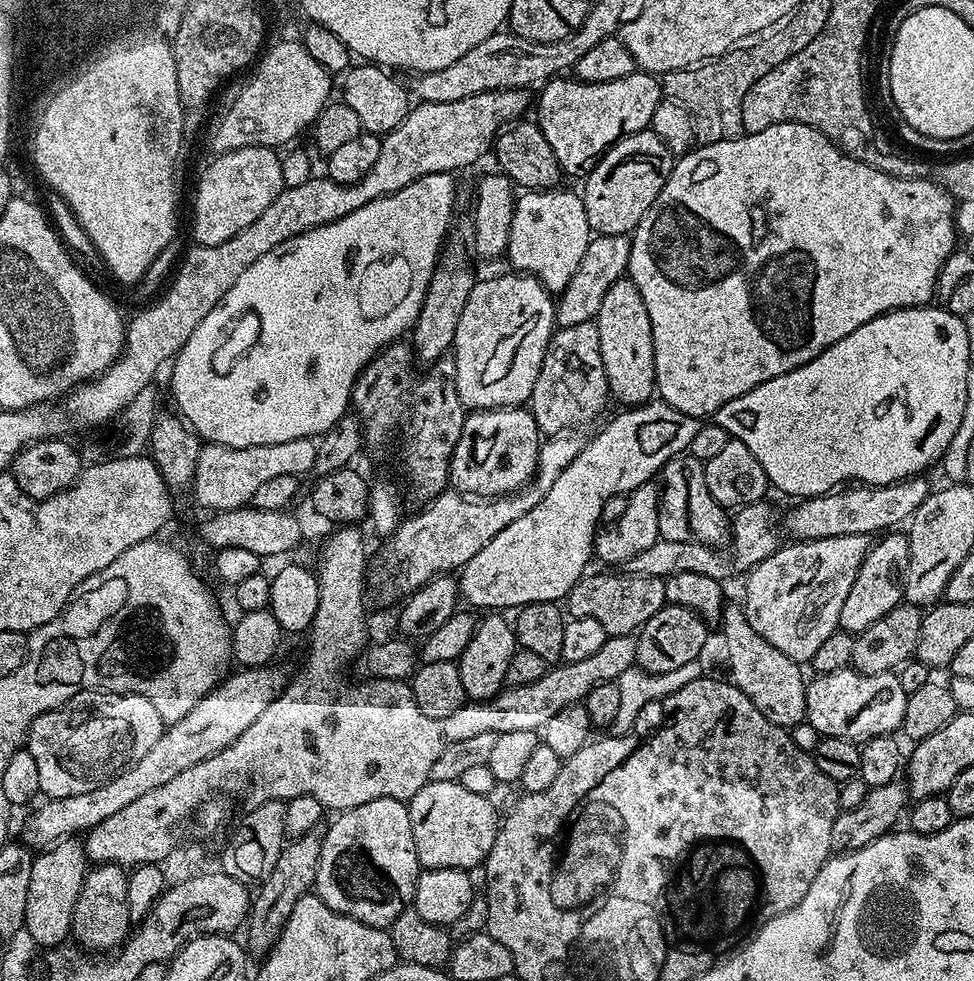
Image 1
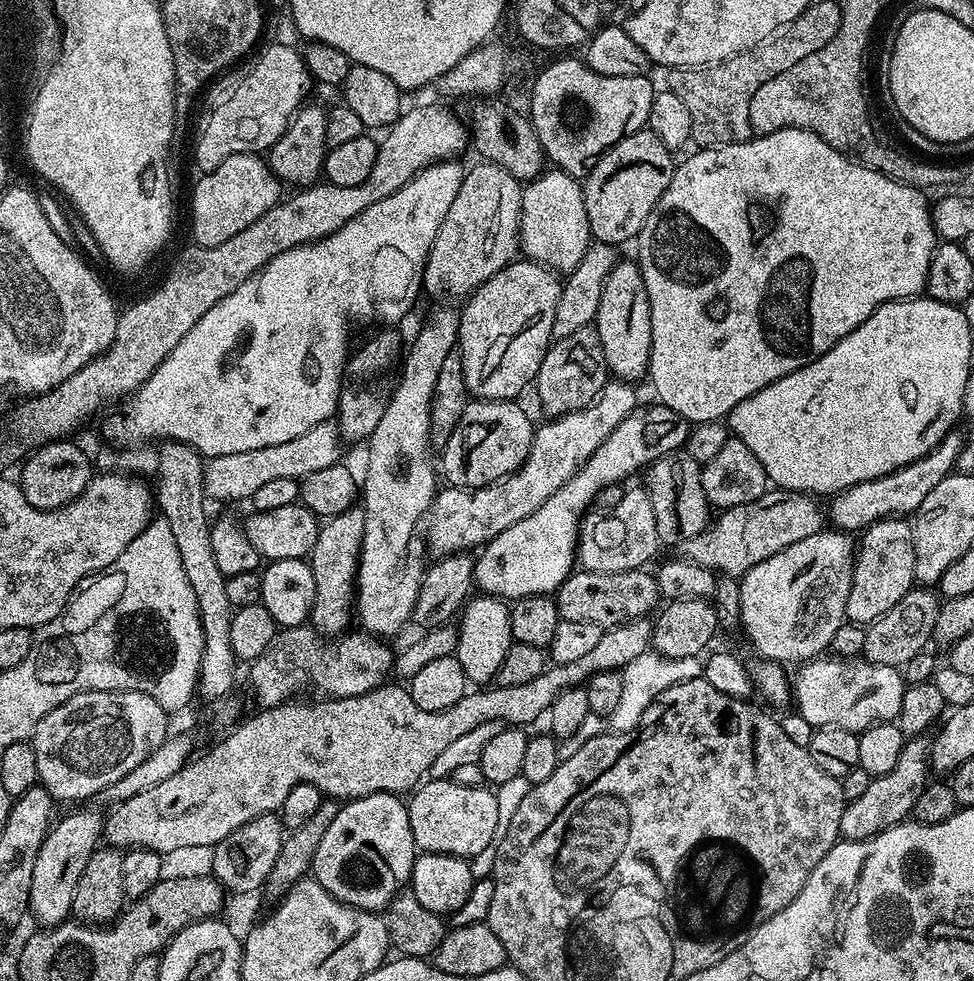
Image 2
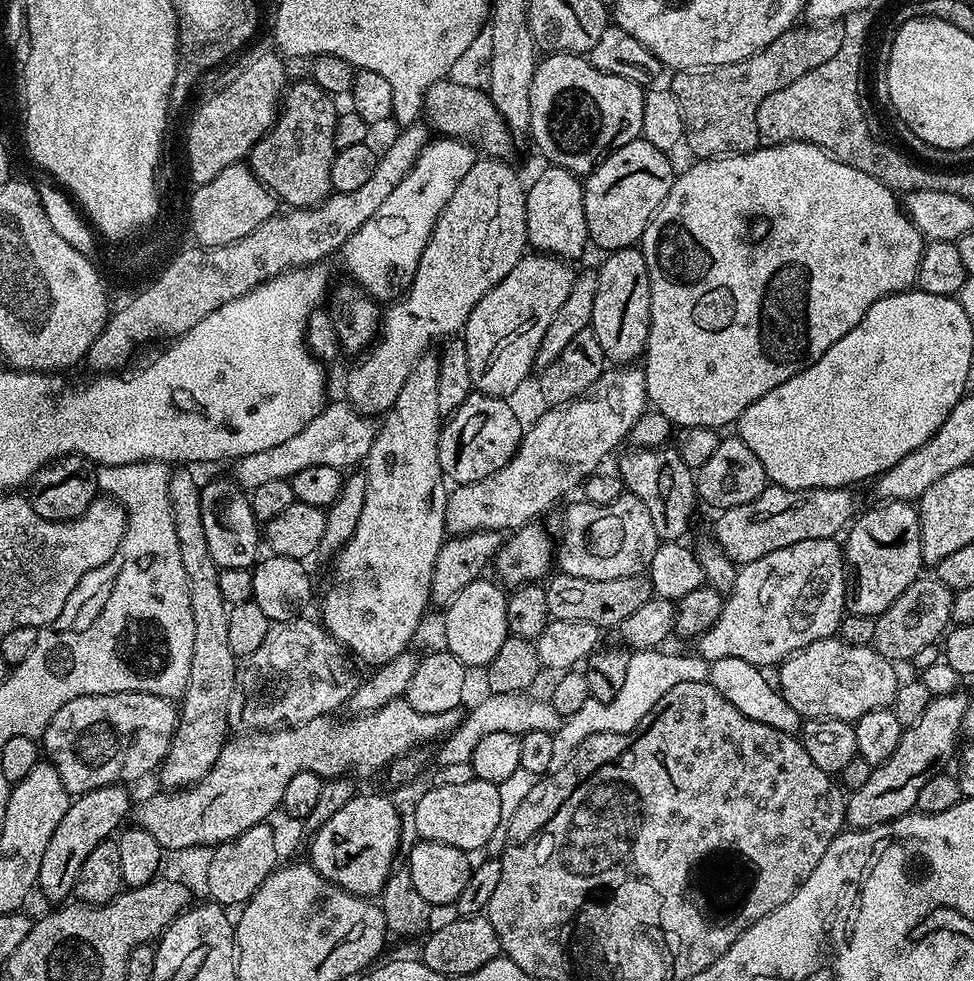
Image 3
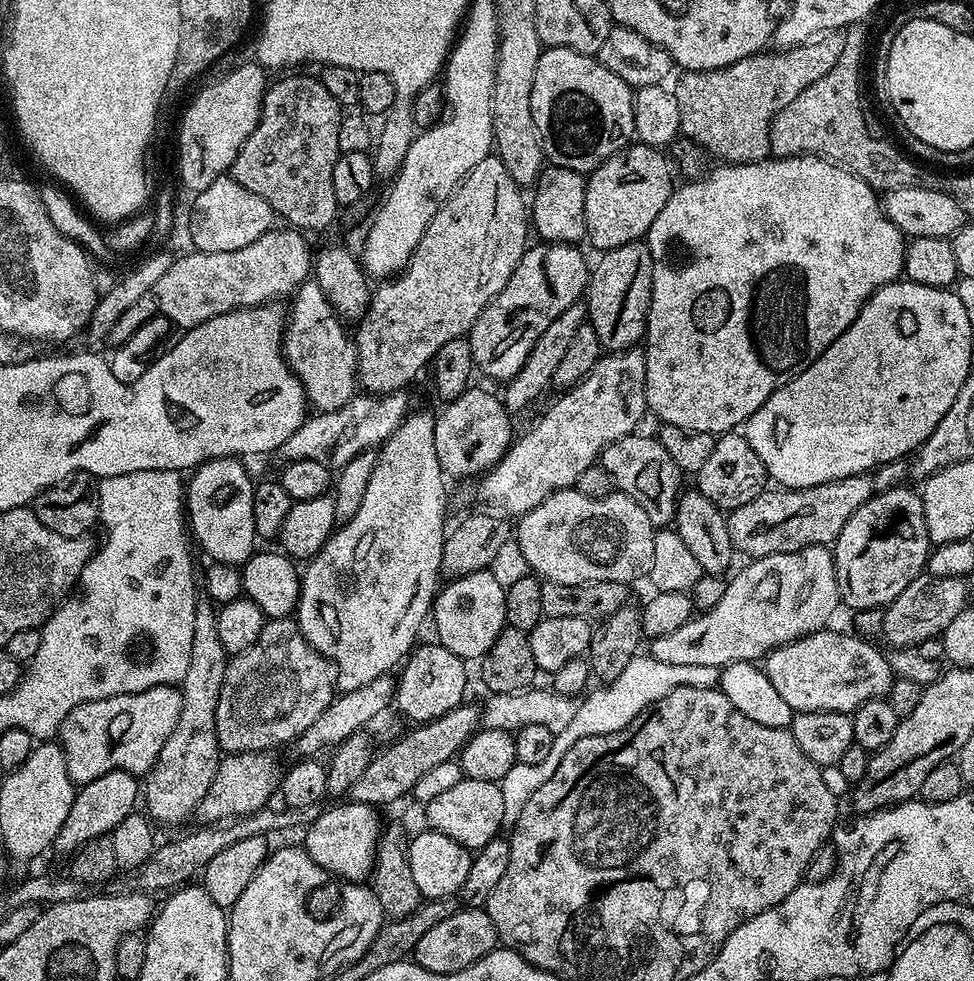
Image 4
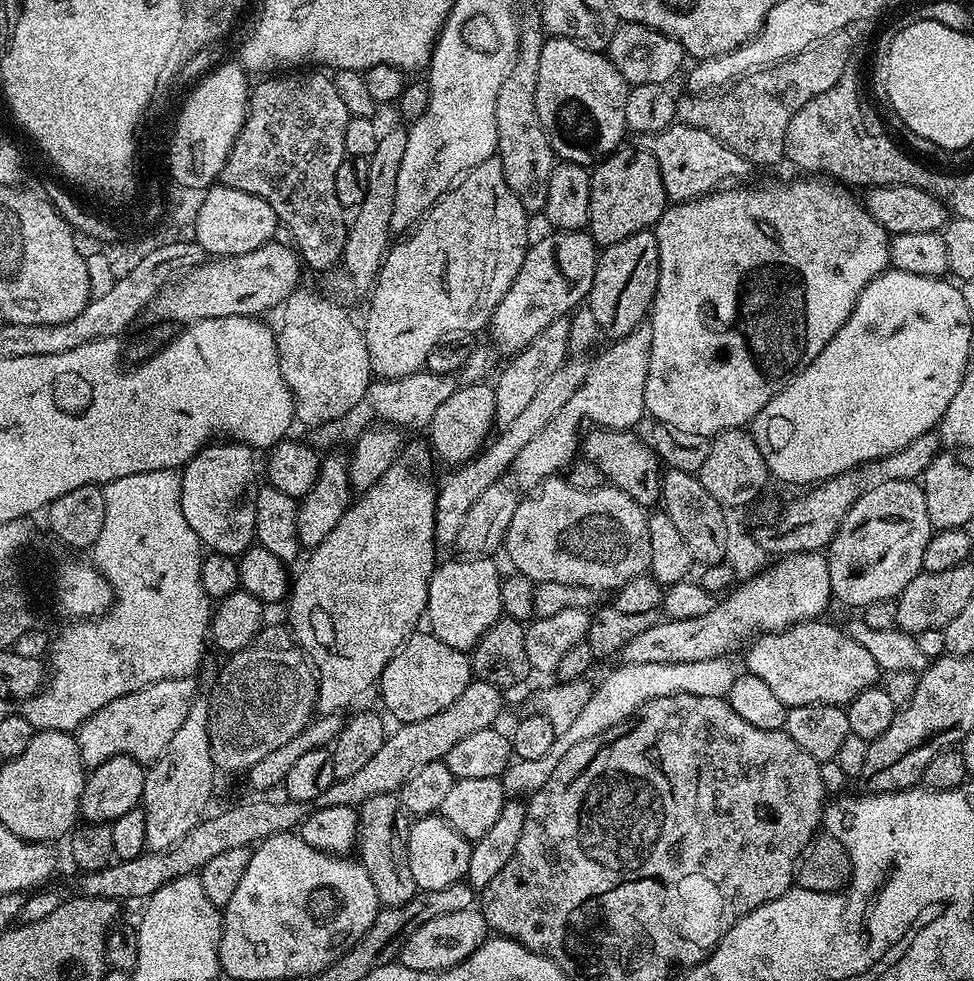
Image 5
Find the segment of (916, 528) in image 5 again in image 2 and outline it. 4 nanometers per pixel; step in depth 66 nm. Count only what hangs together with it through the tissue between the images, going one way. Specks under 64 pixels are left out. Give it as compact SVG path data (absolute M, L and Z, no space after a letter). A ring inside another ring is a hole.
M904 518L874 522L858 536L850 598L846 598L844 615L853 624L873 624L882 614L886 614L886 610L890 610L890 606L902 602L902 598L915 584L914 534L911 523Z

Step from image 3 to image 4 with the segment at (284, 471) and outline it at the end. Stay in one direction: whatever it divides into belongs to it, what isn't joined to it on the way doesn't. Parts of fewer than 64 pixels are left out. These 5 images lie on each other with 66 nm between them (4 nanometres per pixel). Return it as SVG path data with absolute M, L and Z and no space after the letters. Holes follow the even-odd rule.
M407 391L389 392L386 396L375 394L356 394L342 407L329 412L319 412L309 415L286 438L286 442L278 449L279 455L284 455L285 461L313 460L322 462L322 466L338 470L354 458L354 454L360 454L375 449L390 438L404 421L404 417L410 411Z

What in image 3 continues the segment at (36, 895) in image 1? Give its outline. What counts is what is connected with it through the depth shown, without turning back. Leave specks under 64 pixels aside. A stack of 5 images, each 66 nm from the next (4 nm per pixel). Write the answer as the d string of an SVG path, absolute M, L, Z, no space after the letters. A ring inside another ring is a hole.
M123 783L107 784L83 792L69 803L66 814L62 814L62 822L58 822L58 827L50 837L50 843L46 845L46 854L42 854L38 892L41 892L46 899L60 900L56 902L67 901L73 895L78 870L82 862L86 862L90 850L94 850L98 842L109 839L125 823L123 820L127 816L129 819L134 800L128 797L128 792L124 788L127 787Z

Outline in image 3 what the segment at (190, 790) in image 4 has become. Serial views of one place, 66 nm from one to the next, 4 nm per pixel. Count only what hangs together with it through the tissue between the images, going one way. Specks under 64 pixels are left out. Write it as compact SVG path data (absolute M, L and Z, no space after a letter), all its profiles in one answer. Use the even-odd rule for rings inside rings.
M177 467L170 478L170 506L174 514L174 534L178 534L178 550L182 553L182 567L186 569L186 582L190 590L190 614L194 614L194 658L190 658L190 678L186 678L186 690L178 704L176 732L160 763L158 777L165 789L187 788L208 773L218 762L222 746L230 739L228 727L228 703L230 690L234 690L234 674L238 657L230 650L226 639L226 622L230 605L222 598L218 587L218 574L214 558L210 558L210 546L206 542L206 530L202 527L201 485L191 476L189 469Z

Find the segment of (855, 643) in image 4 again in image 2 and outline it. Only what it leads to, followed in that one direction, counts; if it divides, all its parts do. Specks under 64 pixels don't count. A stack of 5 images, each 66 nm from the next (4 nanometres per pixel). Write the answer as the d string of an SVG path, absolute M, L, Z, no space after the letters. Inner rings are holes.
M835 654L821 655L807 661L801 668L804 669L794 676L794 707L802 718L806 718L806 722L812 724L813 729L841 728L859 734L875 724L895 721L906 687L901 669L875 664L863 658L845 658Z

